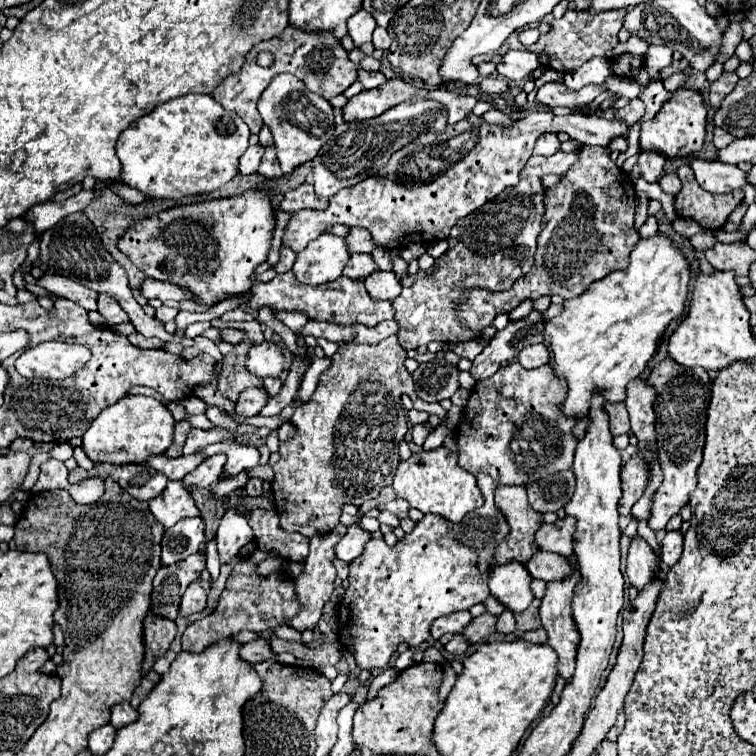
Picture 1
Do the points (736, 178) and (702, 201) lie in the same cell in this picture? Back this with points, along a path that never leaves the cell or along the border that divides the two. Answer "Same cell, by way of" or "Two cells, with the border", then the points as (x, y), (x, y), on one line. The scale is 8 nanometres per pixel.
Two cells, with the border (689, 164), (691, 171), (694, 171), (695, 179), (705, 191), (728, 193), (742, 189)

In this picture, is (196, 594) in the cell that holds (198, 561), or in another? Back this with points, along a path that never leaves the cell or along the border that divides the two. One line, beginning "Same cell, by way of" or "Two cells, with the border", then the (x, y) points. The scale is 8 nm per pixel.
Two cells, with the border (179, 615), (178, 610), (184, 592), (188, 589), (188, 586), (190, 586), (190, 584), (194, 582), (194, 580), (197, 580), (200, 577)

